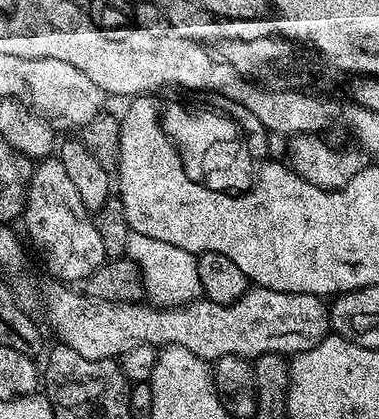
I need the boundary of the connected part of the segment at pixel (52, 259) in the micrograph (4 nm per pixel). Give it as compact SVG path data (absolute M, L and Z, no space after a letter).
M48 157L34 164L21 223L27 226L28 237L43 250L47 267L55 274L52 276L56 280L68 285L82 284L108 260L92 212L87 211L85 205L81 205L77 188L73 186L65 165L61 165L57 157Z

